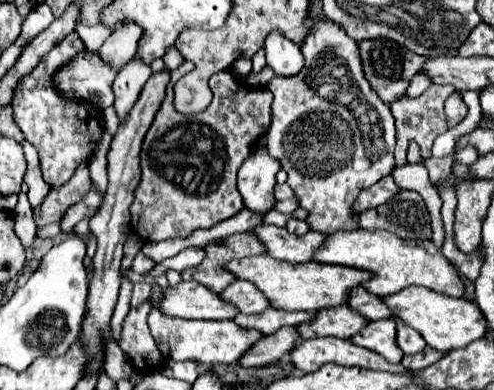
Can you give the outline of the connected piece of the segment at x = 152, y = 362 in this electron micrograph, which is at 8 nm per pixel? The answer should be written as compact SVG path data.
M148 302L130 308L128 316L122 322L122 334L120 334L122 352L130 358L132 366L136 366L140 372L158 370L164 364L164 356L160 354L146 324L148 312L150 312Z

